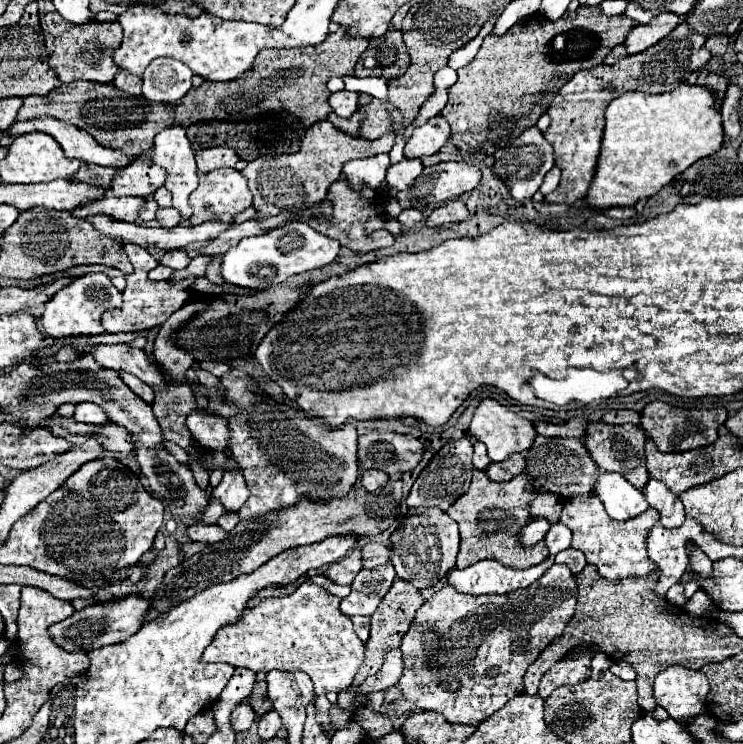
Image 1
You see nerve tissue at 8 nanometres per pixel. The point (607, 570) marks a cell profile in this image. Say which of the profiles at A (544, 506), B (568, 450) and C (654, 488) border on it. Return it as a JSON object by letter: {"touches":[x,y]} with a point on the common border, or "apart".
{"A":{"touches":[561,512]},"B":{"touches":[578,495]},"C":{"touches":[657,511]}}

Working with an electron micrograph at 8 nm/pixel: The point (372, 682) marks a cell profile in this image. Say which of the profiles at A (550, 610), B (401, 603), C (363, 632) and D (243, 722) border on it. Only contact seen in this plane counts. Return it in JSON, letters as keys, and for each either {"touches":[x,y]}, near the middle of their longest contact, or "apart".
{"A":{"touches":[403,665]},"B":{"touches":[379,668]},"C":"apart","D":"apart"}

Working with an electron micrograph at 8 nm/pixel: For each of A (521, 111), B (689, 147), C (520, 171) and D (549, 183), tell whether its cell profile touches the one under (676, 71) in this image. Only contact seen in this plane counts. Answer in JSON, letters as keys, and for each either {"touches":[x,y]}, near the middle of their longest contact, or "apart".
{"A":{"touches":[567,80]},"B":{"touches":[604,123]},"C":{"touches":[551,147]},"D":{"touches":[559,180]}}

